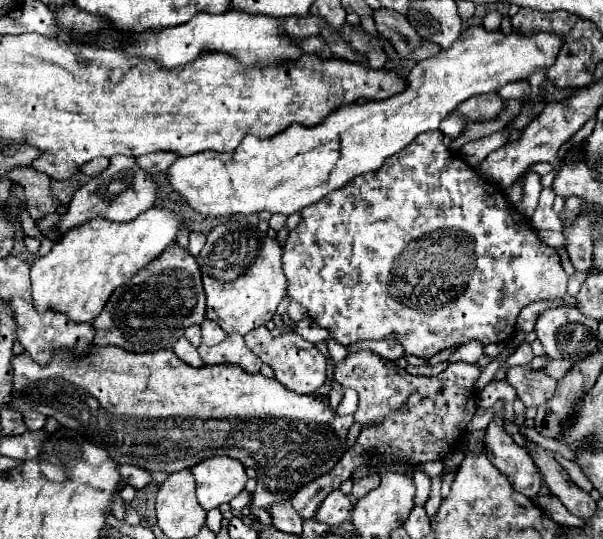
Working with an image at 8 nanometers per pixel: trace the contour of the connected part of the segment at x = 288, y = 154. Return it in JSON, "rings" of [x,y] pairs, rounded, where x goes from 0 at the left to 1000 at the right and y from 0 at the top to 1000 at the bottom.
{"rings":[[[783,46],[763,61],[763,69],[756,72],[756,80],[750,80],[750,87],[733,91],[726,102],[713,109],[693,113],[687,128],[677,135],[677,161],[670,173],[653,176],[640,187],[610,187],[610,191],[587,191],[577,199],[564,199],[564,206],[554,206],[554,213],[544,213],[544,221],[524,236],[481,232],[474,243],[448,258],[428,258],[421,250],[408,250],[385,284],[338,280],[332,288],[315,288],[305,295],[295,291],[275,317],[279,340],[285,354],[302,362],[302,369],[322,391],[348,403],[418,399],[431,391],[468,395],[468,399],[491,395],[517,377],[527,377],[547,354],[570,347],[590,325],[627,317],[647,288],[667,280],[697,247],[726,239],[730,224],[773,184],[829,169],[842,154],[876,150],[886,132],[905,135],[909,124],[919,121],[932,83],[935,83],[935,72],[925,61],[896,58],[886,65],[869,65],[869,61],[836,65],[833,58],[803,54],[803,46]]]}

